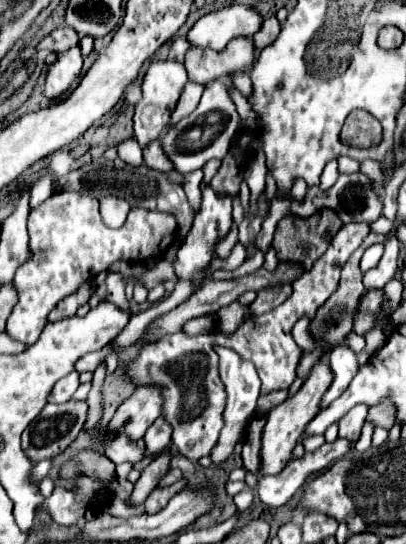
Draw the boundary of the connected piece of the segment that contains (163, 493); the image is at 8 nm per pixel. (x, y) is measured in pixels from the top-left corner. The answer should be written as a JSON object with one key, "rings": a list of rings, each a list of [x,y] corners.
{"rings":[[[181,479],[181,481],[173,483],[173,485],[165,487],[165,489],[155,489],[155,491],[147,497],[147,511],[161,511],[161,509],[169,503],[169,499],[171,499],[175,493],[179,493],[185,485],[187,485],[187,481]]]}

